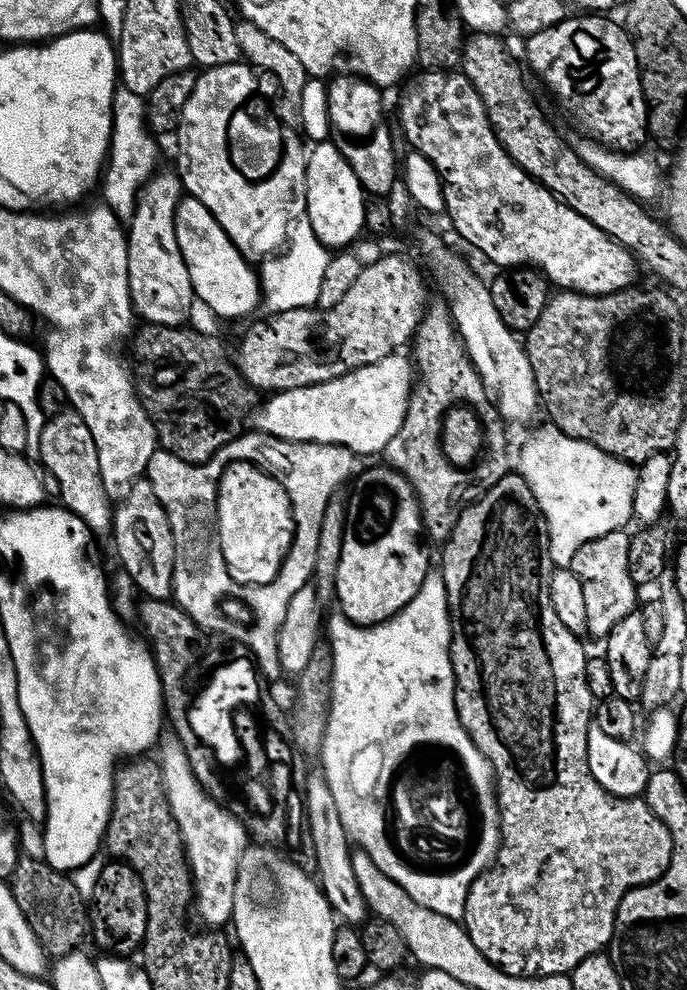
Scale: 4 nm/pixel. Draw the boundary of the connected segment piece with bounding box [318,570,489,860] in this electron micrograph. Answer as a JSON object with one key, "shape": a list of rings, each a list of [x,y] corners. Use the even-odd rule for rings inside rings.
{"shape":[[[429,570],[410,605],[412,608],[407,605],[398,615],[371,626],[356,624],[339,610],[333,611],[333,616],[326,620],[326,640],[332,648],[333,668],[328,725],[318,760],[324,763],[322,775],[330,794],[334,794],[334,807],[341,816],[341,825],[355,843],[356,840],[360,843],[357,845],[362,851],[376,860],[383,851],[380,831],[374,822],[382,809],[384,784],[388,784],[388,772],[398,766],[400,756],[404,756],[416,740],[444,740],[444,744],[452,744],[452,748],[464,756],[470,774],[478,778],[483,777],[484,768],[486,772],[489,767],[488,759],[474,746],[456,713],[456,683],[448,649],[452,623],[448,617],[446,586],[438,570]]]}

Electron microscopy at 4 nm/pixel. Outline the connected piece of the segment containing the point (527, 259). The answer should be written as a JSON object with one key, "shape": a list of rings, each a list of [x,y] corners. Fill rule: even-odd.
{"shape":[[[424,70],[419,74],[421,76],[413,75],[403,85],[400,128],[405,138],[413,144],[412,148],[422,153],[442,174],[443,211],[452,219],[453,230],[466,243],[473,244],[490,263],[497,264],[497,269],[531,266],[543,272],[560,290],[583,292],[585,296],[605,296],[608,292],[633,287],[635,280],[632,279],[638,269],[635,255],[617,240],[611,240],[605,232],[598,230],[590,218],[582,218],[582,214],[566,206],[549,188],[539,184],[533,176],[526,174],[526,170],[522,170],[522,166],[512,161],[510,154],[506,154],[498,142],[482,98],[463,71]]]}

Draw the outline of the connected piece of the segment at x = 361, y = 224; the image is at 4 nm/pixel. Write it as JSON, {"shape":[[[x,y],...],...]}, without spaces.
{"shape":[[[320,142],[316,148],[307,153],[304,181],[306,182],[306,215],[310,226],[314,226],[314,234],[329,249],[340,250],[355,238],[359,232],[365,231],[364,208],[366,193],[358,182],[350,162],[331,142]]]}

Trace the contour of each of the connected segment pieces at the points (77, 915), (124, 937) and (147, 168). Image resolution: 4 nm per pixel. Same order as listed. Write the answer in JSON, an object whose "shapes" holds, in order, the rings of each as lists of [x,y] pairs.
{"shapes":[[[[17,859],[10,877],[10,887],[28,925],[40,940],[45,953],[59,958],[73,951],[86,936],[86,904],[72,885],[71,875],[52,868],[43,859]]],[[[109,859],[100,871],[94,894],[90,897],[90,940],[97,944],[101,953],[110,956],[131,957],[131,952],[141,947],[148,935],[148,895],[142,886],[142,878],[125,860]]],[[[117,87],[112,96],[112,138],[108,143],[106,163],[102,169],[102,200],[122,222],[132,219],[142,186],[161,167],[160,148],[155,139],[157,137],[148,126],[145,97],[134,94],[134,90],[129,88]]]]}

